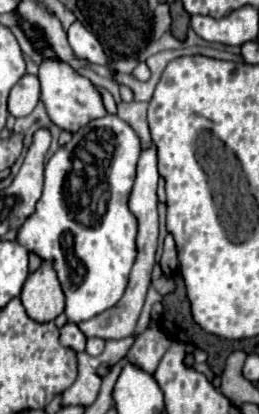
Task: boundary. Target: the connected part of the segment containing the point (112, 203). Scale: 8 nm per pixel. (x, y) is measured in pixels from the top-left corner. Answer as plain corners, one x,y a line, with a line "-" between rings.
106,114
72,134
72,140
58,148
58,152
46,162
42,198
36,204
34,216
30,216
30,220
26,220
20,228
18,242
22,242
30,252
36,252
40,258
54,262
58,280
66,294
64,312
70,322
90,320
106,308
112,308
124,294
128,274
136,258
136,220
128,210
128,196
134,184
140,152
140,138
130,124
118,116

